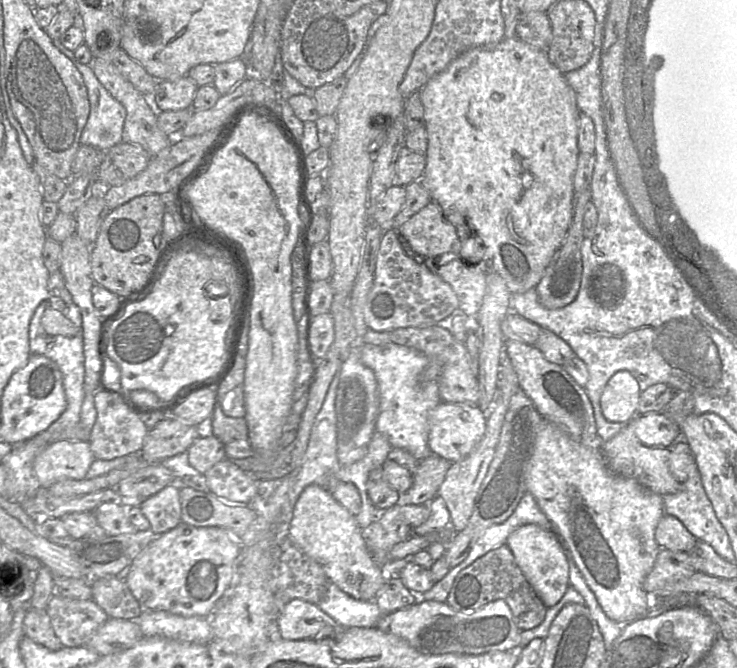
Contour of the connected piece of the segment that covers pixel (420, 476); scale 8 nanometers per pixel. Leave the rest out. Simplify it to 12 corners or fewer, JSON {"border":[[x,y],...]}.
{"border":[[438,455],[420,461],[398,505],[433,499],[452,463]]}

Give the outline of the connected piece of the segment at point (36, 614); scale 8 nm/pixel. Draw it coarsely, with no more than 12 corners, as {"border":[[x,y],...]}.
{"border":[[28,607],[25,636],[56,651],[63,647],[46,609]]}

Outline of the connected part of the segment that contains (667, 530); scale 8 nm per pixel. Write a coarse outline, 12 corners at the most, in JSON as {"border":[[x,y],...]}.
{"border":[[674,516],[655,530],[661,548],[689,552],[698,539]]}

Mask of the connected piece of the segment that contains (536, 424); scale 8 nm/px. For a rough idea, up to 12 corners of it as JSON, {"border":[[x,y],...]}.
{"border":[[520,388],[512,397],[466,527],[446,543],[450,569],[527,493],[545,420]]}

